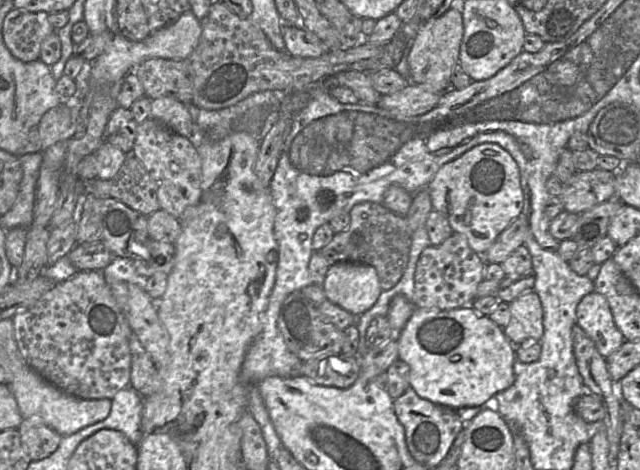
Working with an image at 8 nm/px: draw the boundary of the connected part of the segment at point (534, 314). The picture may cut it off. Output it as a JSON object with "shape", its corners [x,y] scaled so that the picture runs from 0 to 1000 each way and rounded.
{"shape":[[[831,615],[797,645],[798,679],[786,698],[803,736],[844,728],[850,711],[848,655],[842,628]]]}

